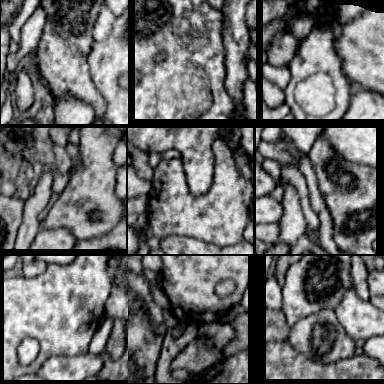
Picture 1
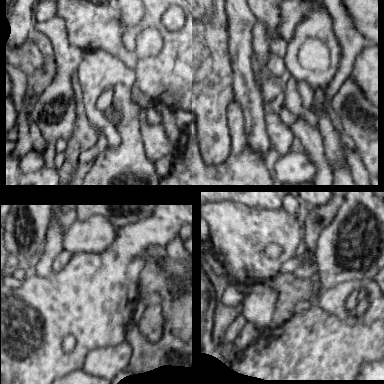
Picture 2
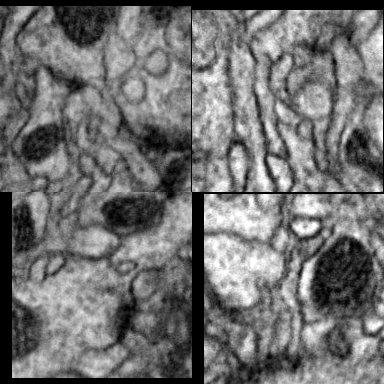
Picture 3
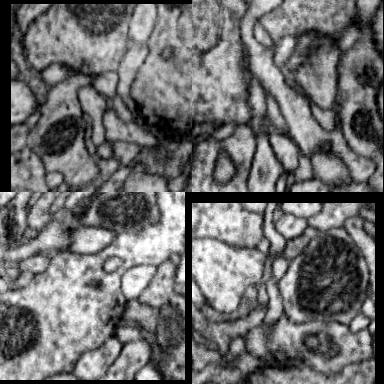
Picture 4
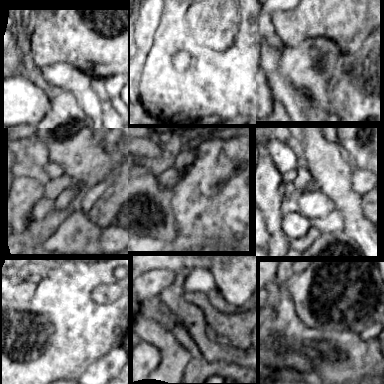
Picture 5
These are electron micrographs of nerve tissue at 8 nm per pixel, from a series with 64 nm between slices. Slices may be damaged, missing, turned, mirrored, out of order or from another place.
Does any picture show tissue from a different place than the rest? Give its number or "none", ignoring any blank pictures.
none

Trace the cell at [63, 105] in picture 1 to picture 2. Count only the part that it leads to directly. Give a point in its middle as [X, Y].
[98, 73]

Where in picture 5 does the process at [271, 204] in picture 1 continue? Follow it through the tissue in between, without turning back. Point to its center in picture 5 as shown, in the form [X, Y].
[313, 205]

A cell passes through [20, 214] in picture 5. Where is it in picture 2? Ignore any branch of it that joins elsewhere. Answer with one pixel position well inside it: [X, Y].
[32, 162]

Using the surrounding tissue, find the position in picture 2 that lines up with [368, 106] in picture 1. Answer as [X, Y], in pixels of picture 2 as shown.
[367, 62]

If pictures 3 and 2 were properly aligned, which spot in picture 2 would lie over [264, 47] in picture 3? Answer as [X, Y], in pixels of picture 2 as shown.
[263, 5]

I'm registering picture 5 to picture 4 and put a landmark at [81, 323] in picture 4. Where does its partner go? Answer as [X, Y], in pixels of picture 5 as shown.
[87, 329]

